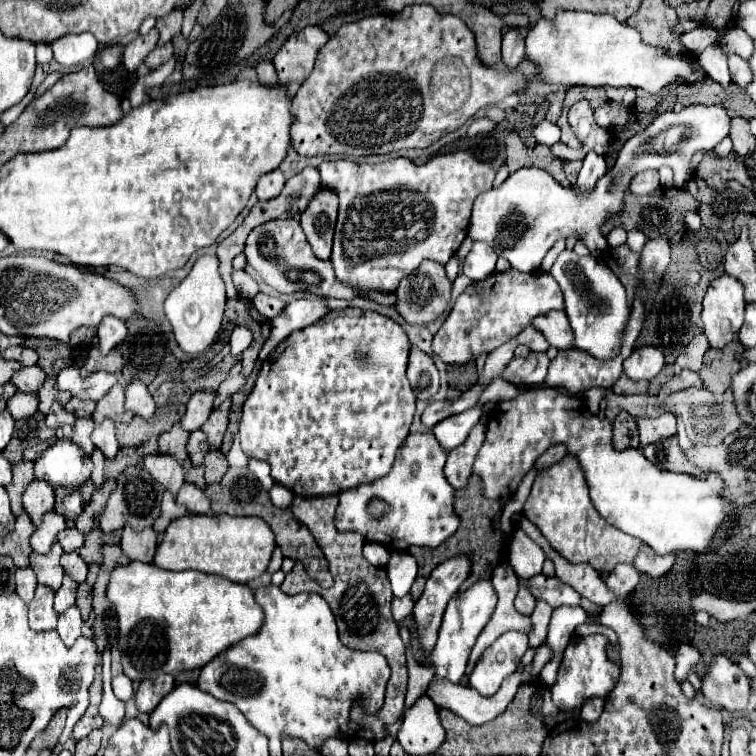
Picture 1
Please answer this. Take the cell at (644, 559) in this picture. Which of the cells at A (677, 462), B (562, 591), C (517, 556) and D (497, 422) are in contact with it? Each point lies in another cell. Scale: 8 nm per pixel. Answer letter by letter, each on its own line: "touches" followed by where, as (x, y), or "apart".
A: apart
B: apart
C: apart
D: touches (657, 552)

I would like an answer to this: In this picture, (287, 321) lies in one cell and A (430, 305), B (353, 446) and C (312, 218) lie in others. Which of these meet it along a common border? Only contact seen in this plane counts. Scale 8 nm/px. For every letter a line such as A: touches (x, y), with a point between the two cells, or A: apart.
A: apart
B: touches (292, 333)
C: apart

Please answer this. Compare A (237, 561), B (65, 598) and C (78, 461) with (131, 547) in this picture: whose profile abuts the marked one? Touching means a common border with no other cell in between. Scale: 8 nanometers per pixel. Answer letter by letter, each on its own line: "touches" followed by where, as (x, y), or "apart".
A: touches (154, 555)
B: apart
C: apart

